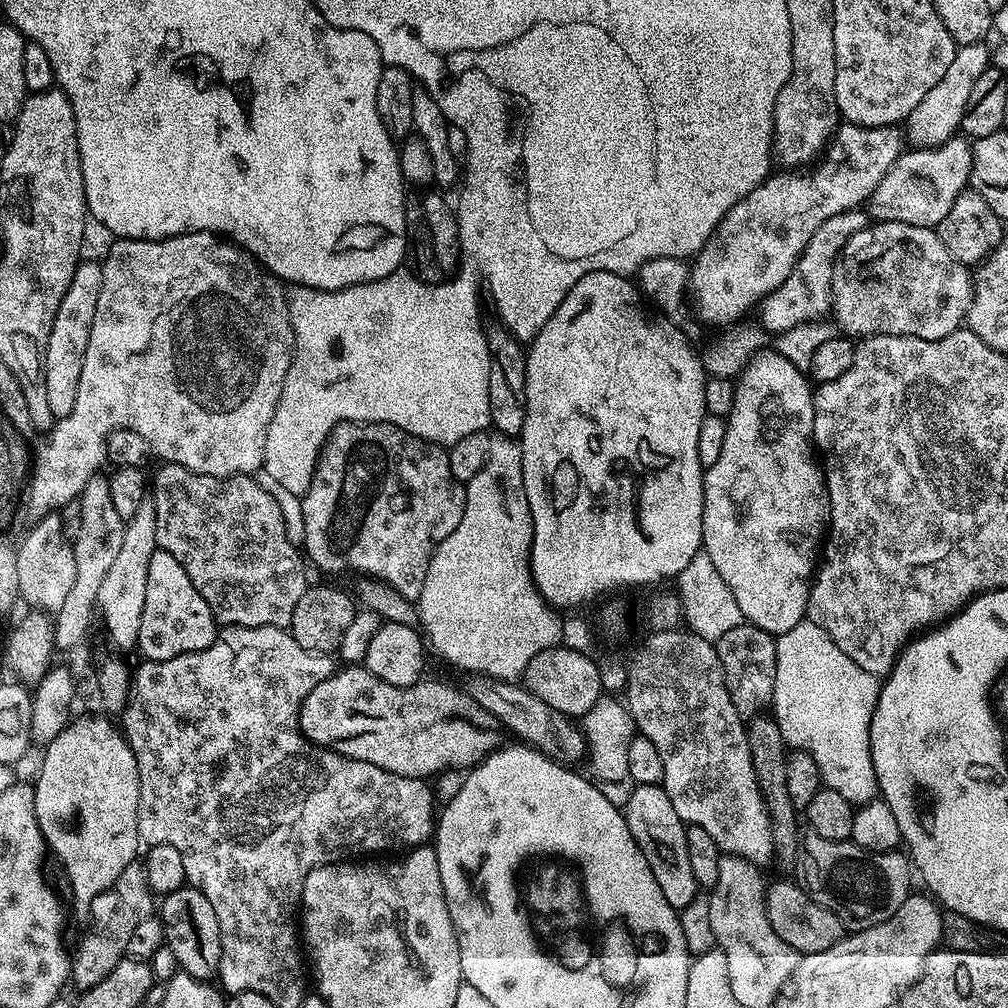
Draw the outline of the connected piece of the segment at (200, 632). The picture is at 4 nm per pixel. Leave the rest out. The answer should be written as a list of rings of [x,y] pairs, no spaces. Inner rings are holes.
[[[157,551],[151,555],[146,581],[141,628],[138,630],[138,651],[144,660],[169,660],[187,652],[206,650],[216,640],[218,625],[210,606],[190,582],[190,574],[182,570],[182,562],[174,554]]]

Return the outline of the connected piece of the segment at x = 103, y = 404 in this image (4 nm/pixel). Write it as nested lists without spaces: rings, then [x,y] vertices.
[[[187,232],[181,236],[171,236],[165,240],[125,240],[117,239],[108,248],[108,257],[102,260],[102,290],[98,294],[98,306],[94,310],[94,322],[90,326],[90,342],[86,342],[86,358],[82,358],[82,374],[78,378],[78,394],[70,414],[59,417],[50,431],[43,437],[40,449],[35,449],[31,461],[30,483],[26,488],[28,512],[32,518],[49,515],[63,509],[80,496],[92,476],[106,464],[108,436],[117,428],[132,430],[142,434],[153,453],[166,464],[177,464],[194,474],[207,476],[243,476],[256,474],[263,469],[266,450],[266,430],[274,418],[278,398],[282,398],[282,386],[290,370],[292,352],[296,349],[294,330],[288,313],[286,288],[271,272],[253,260],[243,248],[222,242],[219,235],[210,232]]]

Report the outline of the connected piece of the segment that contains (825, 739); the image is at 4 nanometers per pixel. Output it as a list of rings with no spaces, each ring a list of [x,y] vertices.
[[[807,618],[794,626],[794,630],[786,630],[781,636],[775,637],[775,642],[776,673],[770,712],[778,722],[785,745],[814,758],[814,766],[818,766],[823,787],[838,790],[838,794],[842,794],[842,798],[854,806],[869,804],[878,796],[870,754],[870,722],[880,697],[881,681],[874,674],[862,670],[858,662],[846,658],[823,626]]]

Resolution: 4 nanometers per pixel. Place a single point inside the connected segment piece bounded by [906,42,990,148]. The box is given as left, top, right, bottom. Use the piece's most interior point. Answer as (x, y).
(937, 117)

